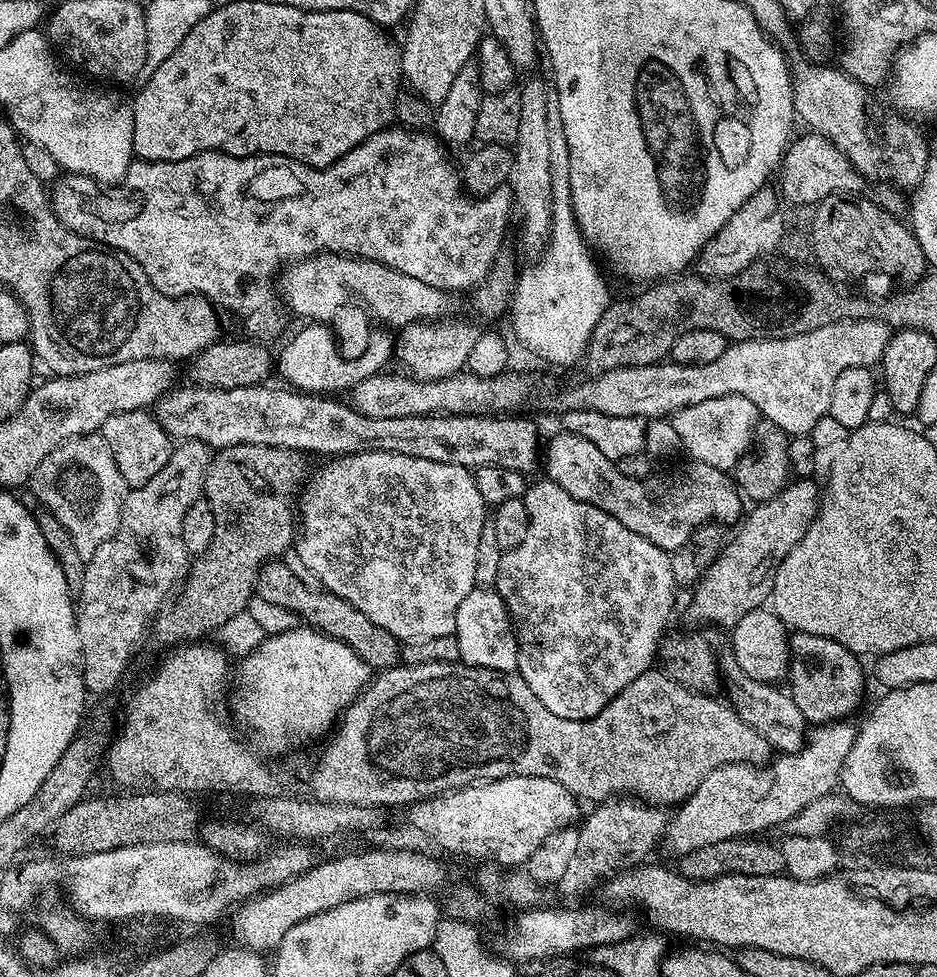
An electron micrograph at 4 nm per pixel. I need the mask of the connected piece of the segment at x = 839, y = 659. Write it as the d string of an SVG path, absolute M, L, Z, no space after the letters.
M792 632L788 642L787 691L794 698L794 706L802 710L809 725L831 724L833 720L851 717L851 712L864 696L864 668L861 657L846 650L830 638L818 634Z

